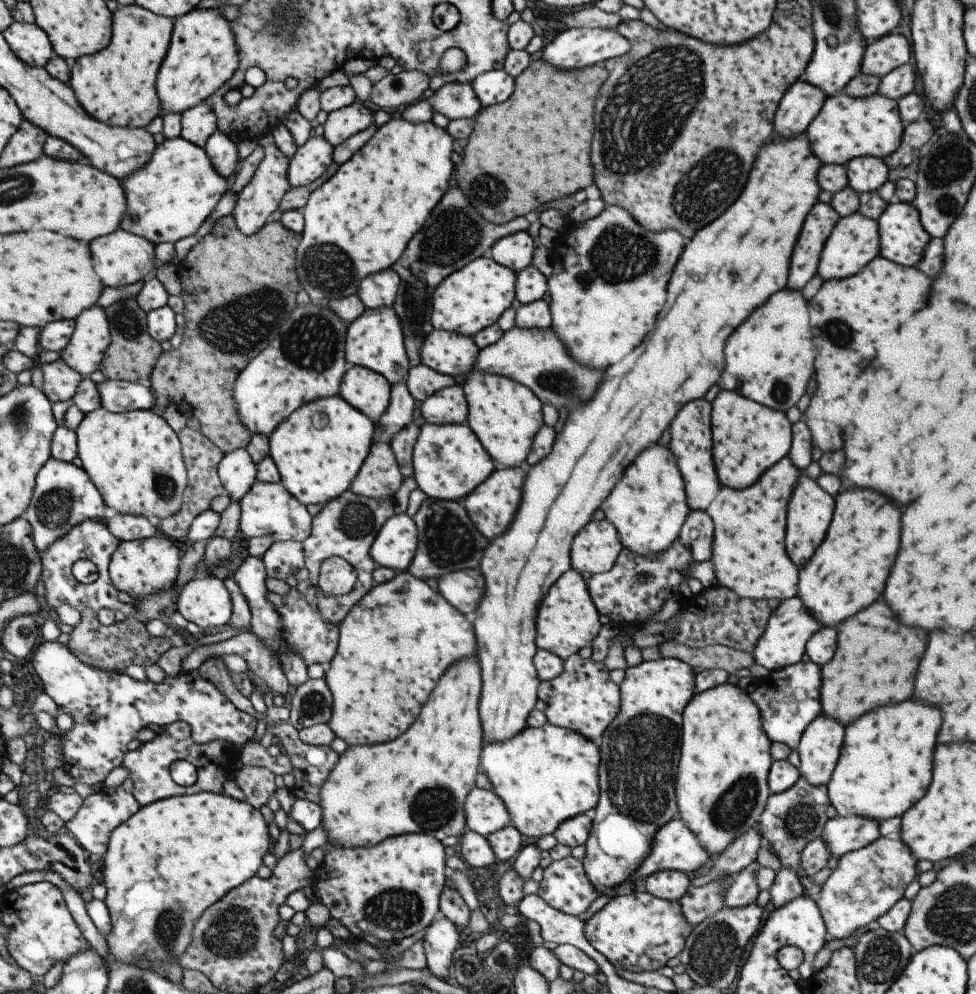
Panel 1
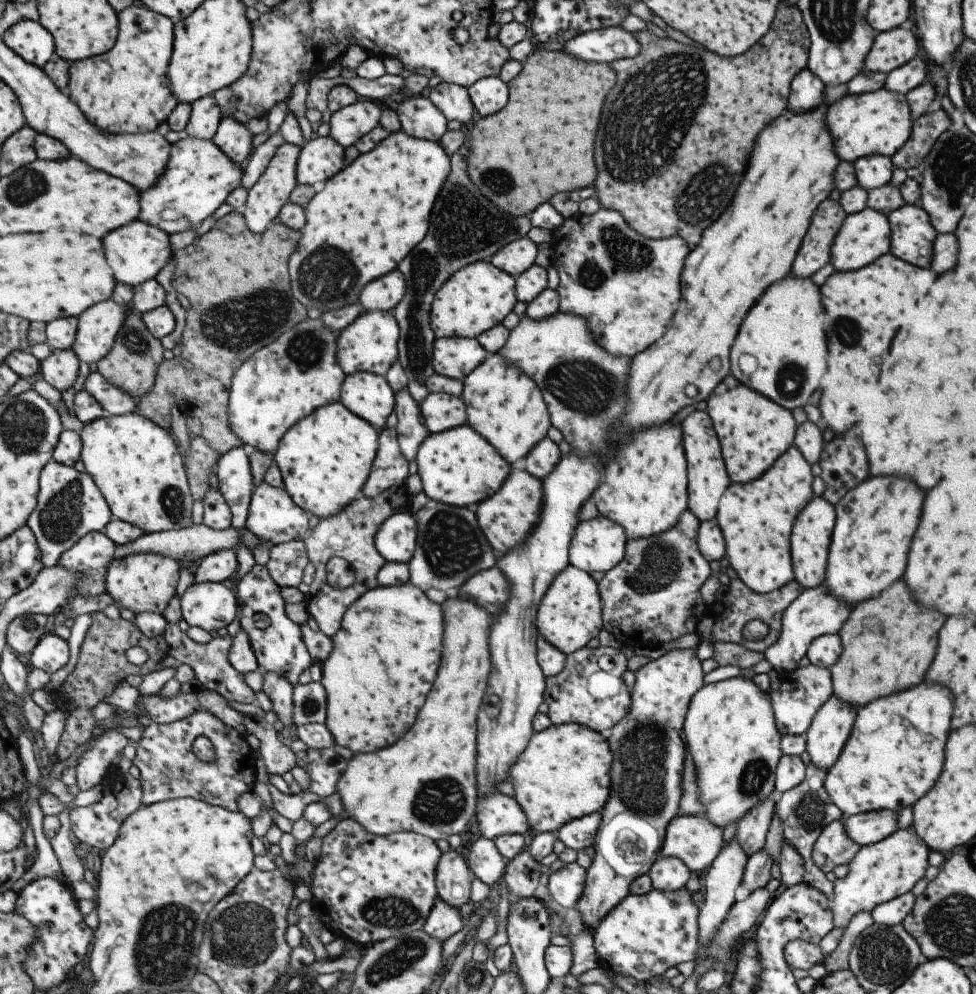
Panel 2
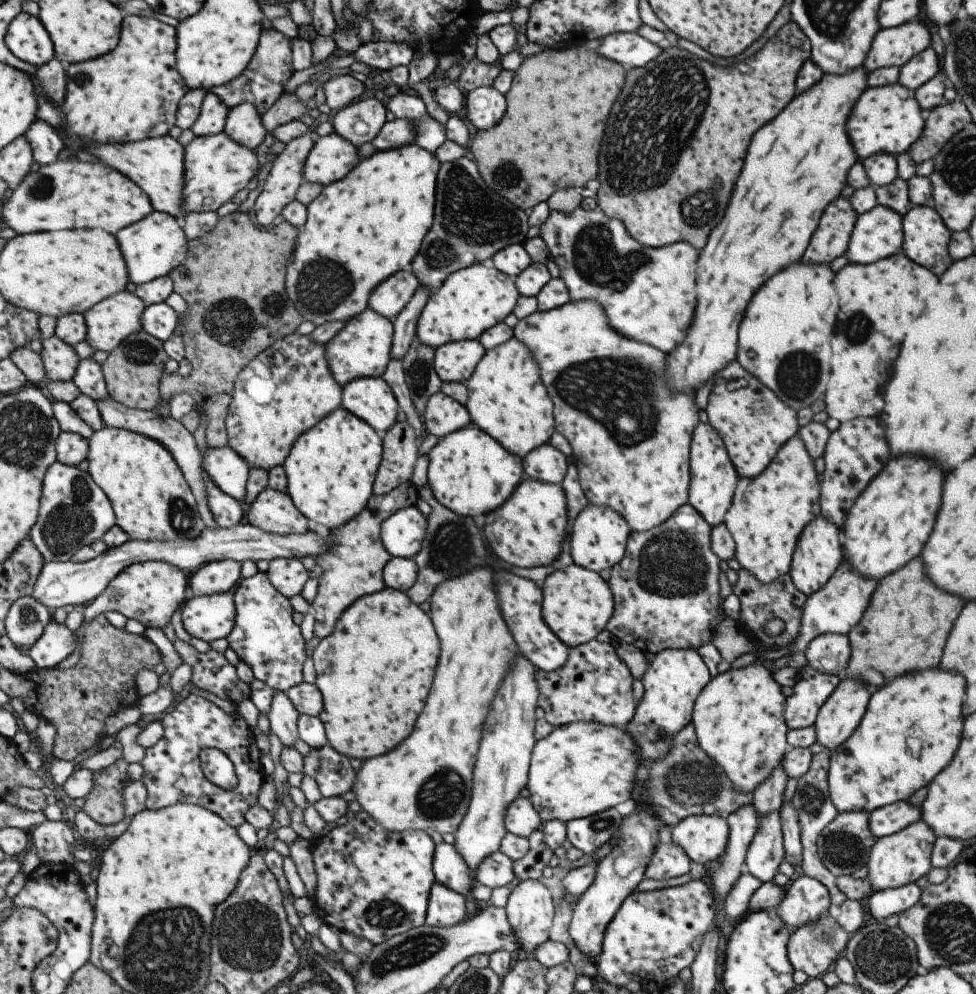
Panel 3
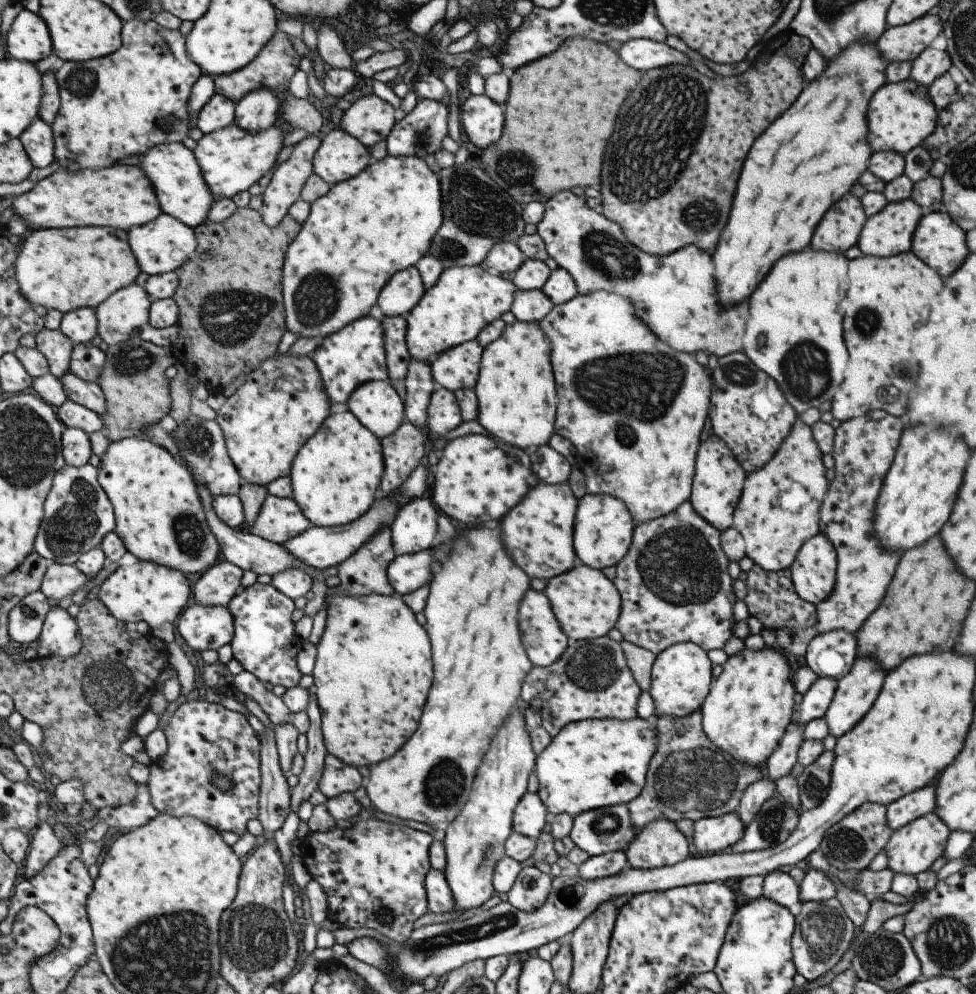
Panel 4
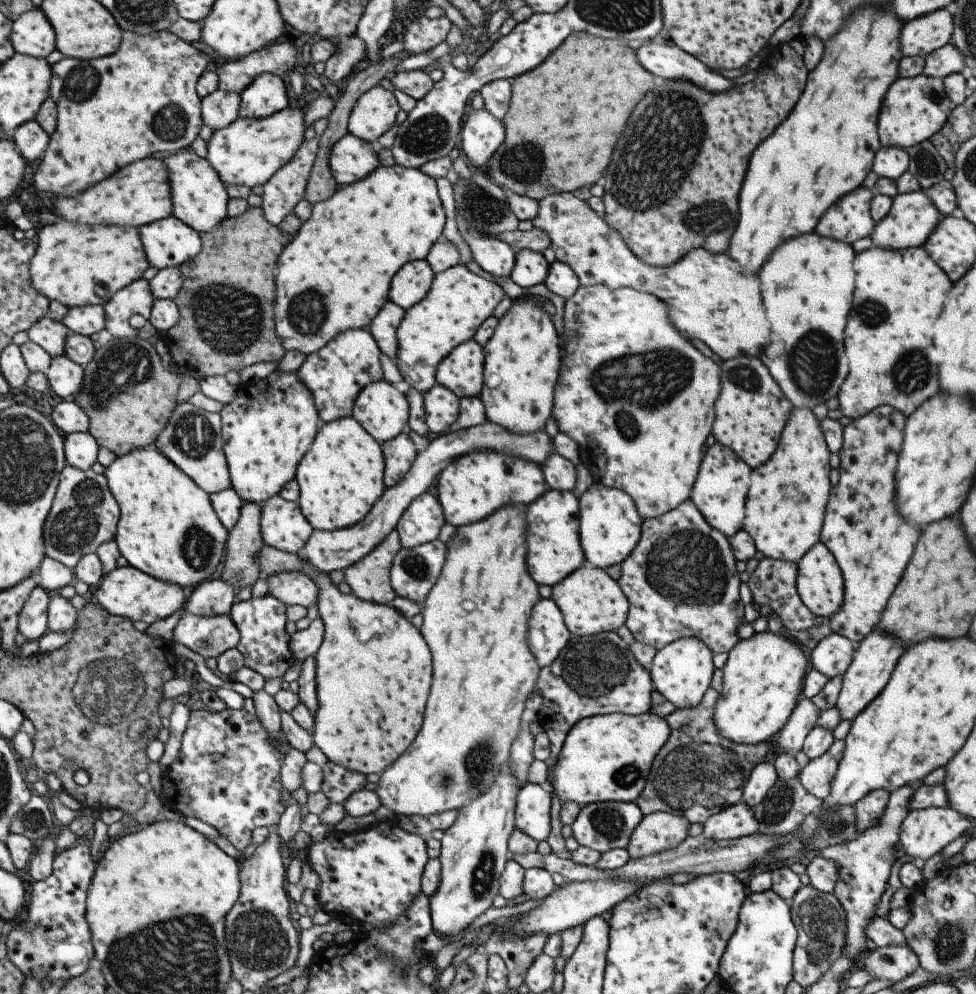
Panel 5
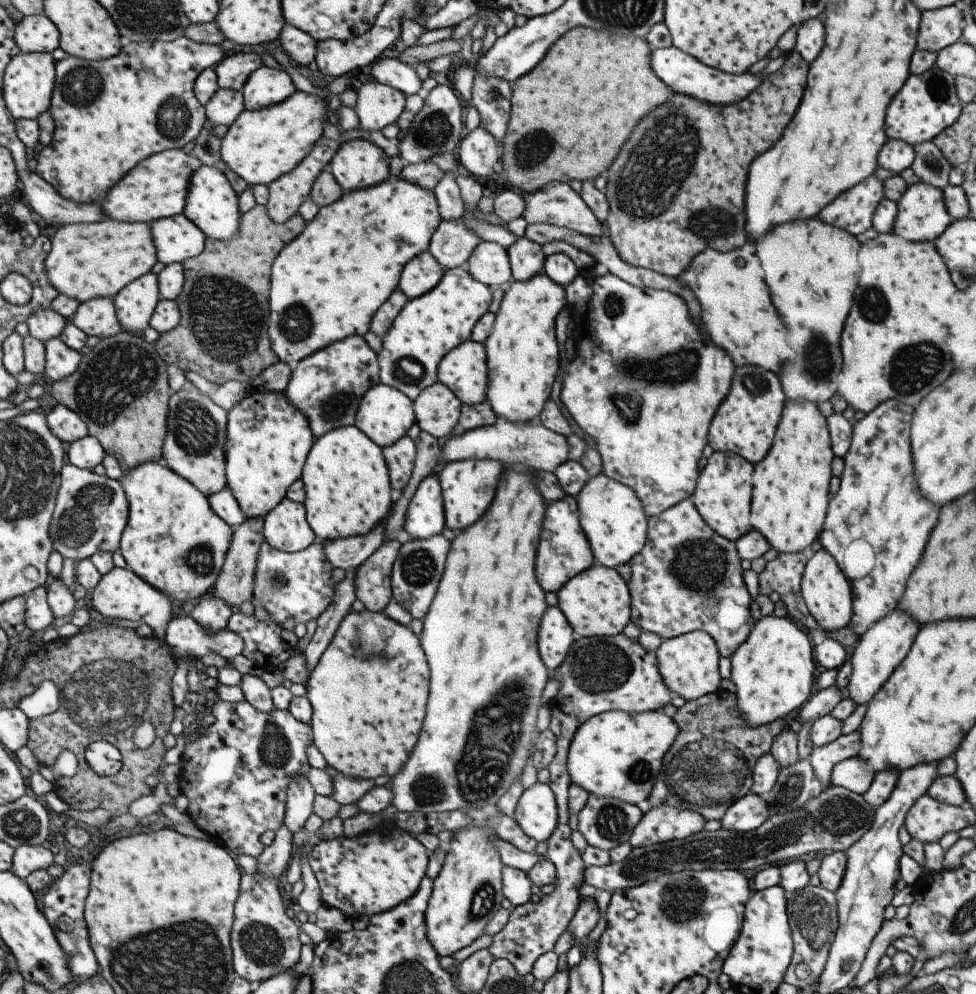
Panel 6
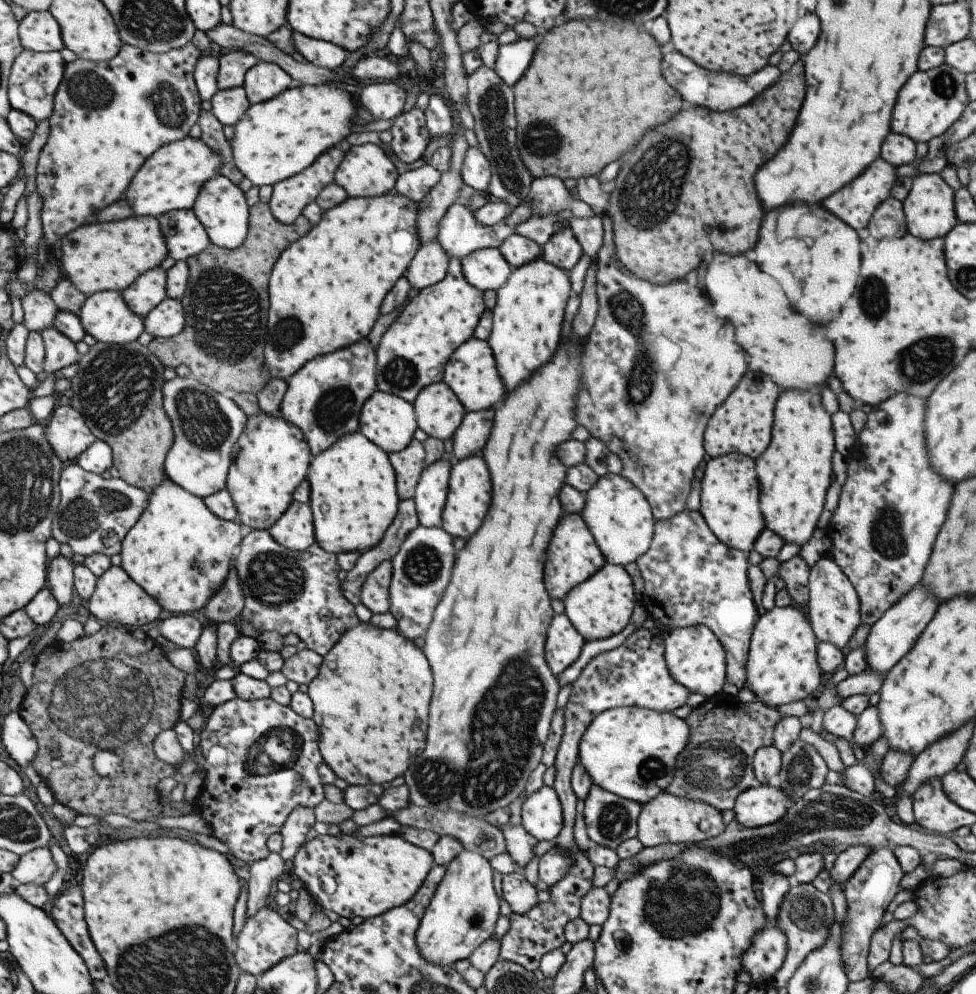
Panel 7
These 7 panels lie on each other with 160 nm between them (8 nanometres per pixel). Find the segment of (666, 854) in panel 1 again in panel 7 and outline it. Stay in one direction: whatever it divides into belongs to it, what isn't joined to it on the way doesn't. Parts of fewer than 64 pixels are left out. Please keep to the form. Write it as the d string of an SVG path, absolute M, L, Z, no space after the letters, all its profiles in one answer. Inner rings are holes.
M759 784L737 795L734 800L734 820L740 825L757 828L781 822L794 800L779 787Z

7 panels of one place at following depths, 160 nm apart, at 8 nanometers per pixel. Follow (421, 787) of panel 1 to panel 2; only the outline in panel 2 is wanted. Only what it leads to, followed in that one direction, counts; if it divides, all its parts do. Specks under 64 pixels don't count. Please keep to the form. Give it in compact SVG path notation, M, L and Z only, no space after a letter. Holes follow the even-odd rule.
M447 598L443 610L443 648L441 664L427 700L419 708L415 724L403 734L397 744L371 752L353 755L346 762L345 771L336 783L342 809L371 836L385 836L400 831L410 831L431 838L447 839L451 835L466 836L474 817L476 802L476 715L487 687L490 674L487 632L491 614L469 598Z

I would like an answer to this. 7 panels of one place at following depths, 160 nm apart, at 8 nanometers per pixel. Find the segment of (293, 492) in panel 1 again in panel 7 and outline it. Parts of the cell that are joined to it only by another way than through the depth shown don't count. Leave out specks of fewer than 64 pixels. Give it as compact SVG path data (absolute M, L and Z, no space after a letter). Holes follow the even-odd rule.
M355 431L314 456L307 473L314 542L331 555L361 554L374 547L394 519L400 501L387 453Z

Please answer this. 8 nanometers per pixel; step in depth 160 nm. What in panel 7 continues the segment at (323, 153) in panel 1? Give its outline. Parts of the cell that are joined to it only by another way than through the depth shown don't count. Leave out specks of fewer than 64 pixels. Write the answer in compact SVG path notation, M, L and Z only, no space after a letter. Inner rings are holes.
M365 143L359 146L351 145L351 148L341 159L339 166L334 172L334 183L340 186L348 197L376 197L391 193L398 177L395 166L389 157L372 143Z

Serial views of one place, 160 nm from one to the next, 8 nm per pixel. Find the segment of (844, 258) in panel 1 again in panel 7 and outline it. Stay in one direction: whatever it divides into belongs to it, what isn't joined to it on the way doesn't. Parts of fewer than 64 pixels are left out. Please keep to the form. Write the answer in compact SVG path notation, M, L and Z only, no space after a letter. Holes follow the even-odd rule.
M938 172L912 177L907 196L902 200L907 233L923 240L944 237L958 221L954 211L954 190L939 177Z

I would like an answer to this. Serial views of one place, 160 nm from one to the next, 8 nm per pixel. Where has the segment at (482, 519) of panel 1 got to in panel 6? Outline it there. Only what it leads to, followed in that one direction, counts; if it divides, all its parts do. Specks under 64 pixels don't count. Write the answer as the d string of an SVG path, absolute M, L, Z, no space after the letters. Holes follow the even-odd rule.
M565 495L559 502L547 506L541 538L535 556L535 578L545 592L557 592L570 578L595 564L589 543L581 530L576 499Z

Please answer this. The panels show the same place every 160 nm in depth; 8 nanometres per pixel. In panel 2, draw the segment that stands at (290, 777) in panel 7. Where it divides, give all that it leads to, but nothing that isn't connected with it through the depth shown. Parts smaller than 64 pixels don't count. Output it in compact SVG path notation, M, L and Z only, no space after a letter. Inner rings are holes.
M194 711L170 724L151 722L144 729L142 739L137 742L137 751L133 764L140 770L139 780L144 789L144 806L180 797L190 797L227 811L238 811L238 797L252 792L256 781L253 741L249 736L237 733L206 711ZM199 736L207 738L212 746L214 760L209 763L200 762L193 755L192 745ZM239 750L248 750L250 753L245 758L239 758Z

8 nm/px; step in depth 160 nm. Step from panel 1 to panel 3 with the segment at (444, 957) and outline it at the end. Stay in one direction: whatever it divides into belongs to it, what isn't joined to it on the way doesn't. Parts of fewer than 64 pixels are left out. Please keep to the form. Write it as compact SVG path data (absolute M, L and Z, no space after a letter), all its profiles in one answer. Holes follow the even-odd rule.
M434 880L428 894L424 924L431 927L448 927L464 918L464 896Z

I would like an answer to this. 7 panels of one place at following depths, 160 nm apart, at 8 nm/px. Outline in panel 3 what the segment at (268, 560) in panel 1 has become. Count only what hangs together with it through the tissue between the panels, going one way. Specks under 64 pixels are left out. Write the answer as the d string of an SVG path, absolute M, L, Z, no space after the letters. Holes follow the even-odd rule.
M273 559L268 562L266 570L269 582L285 597L299 594L308 579L299 559Z

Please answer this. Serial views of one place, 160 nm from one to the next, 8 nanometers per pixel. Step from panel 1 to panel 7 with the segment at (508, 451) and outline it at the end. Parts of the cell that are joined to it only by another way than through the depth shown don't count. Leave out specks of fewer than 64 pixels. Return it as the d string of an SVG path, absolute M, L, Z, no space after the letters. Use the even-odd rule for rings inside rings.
M541 256L512 269L505 284L496 290L495 304L491 309L492 327L486 341L492 350L496 369L506 392L513 390L527 376L531 376L531 372L535 372L541 364L545 364L549 360L549 356L553 354L553 350L559 342L559 334L561 334L559 330L562 330L564 321L563 310L565 310L567 298L572 294L571 290L568 273L557 265L549 264Z

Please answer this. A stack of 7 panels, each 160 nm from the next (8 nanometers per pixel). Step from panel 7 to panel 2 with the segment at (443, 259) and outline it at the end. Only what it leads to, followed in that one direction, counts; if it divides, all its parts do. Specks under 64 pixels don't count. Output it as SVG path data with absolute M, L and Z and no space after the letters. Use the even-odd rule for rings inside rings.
M397 268L363 286L359 304L364 311L389 311L401 301L405 292L405 280Z

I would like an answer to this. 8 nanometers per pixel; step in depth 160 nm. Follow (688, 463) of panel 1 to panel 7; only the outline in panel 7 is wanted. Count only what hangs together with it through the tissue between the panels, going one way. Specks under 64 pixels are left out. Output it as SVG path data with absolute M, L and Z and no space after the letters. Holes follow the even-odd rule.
M729 453L709 459L700 480L699 514L719 542L746 555L765 528L759 508L759 489L754 460L745 455Z

